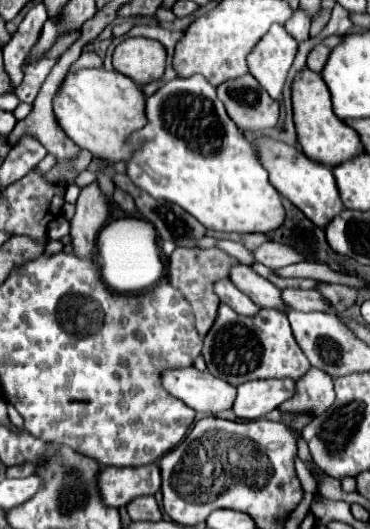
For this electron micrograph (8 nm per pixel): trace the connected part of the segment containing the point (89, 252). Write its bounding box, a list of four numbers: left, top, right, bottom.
[70,183,108,259]

